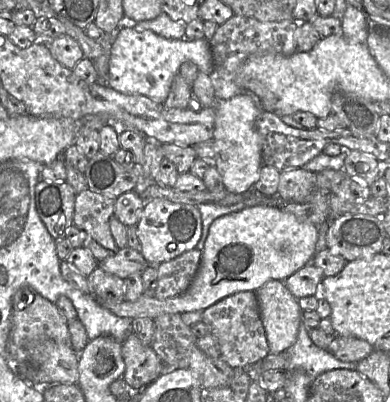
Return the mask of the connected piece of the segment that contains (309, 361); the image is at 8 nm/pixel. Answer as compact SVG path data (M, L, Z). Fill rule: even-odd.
M301 316L301 323L295 343L283 351L285 362L284 372L303 370L312 379L323 372L333 369L353 369L357 362L343 362L329 351L316 346L310 338L309 330Z

